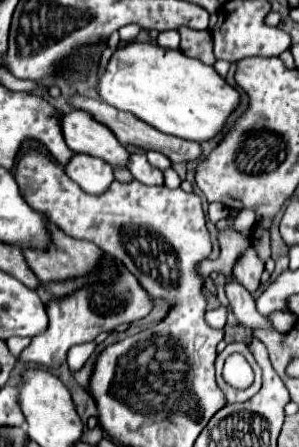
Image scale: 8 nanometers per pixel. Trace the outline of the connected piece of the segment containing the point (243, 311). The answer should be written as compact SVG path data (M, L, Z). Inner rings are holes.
M233 274L225 276L225 294L229 298L229 304L233 308L233 314L237 318L237 322L245 328L257 330L257 328L271 328L269 320L261 314L257 314L255 306L253 306L253 296L247 292L245 286L241 286Z

